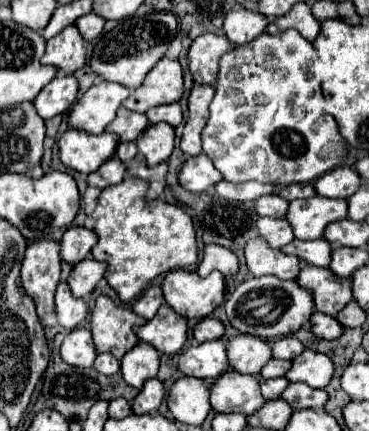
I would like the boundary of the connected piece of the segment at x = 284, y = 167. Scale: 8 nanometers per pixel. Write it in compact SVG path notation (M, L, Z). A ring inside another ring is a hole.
M296 29L278 35L264 33L250 43L234 47L234 51L220 59L216 95L210 103L210 119L202 131L202 147L226 181L260 181L272 185L312 183L326 171L342 165L348 155L348 141L340 135L334 117L324 111L324 95L320 77L314 71L314 59L318 55L312 43Z

